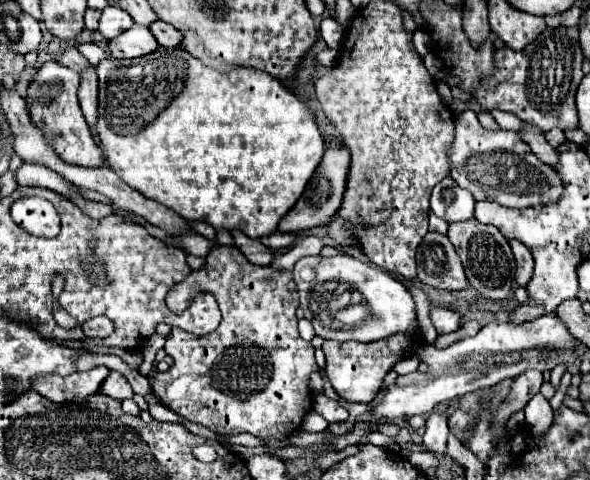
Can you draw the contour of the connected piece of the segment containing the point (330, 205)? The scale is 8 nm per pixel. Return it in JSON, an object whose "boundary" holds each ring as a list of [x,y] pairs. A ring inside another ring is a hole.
{"boundary":[[[332,146],[324,152],[324,158],[318,166],[318,170],[314,172],[312,180],[306,186],[306,198],[304,194],[300,196],[300,200],[292,206],[292,210],[280,220],[278,224],[278,232],[304,232],[314,228],[314,226],[324,226],[332,220],[332,216],[338,212],[340,208],[340,200],[344,194],[344,176],[348,176],[348,150],[342,146]]]}

